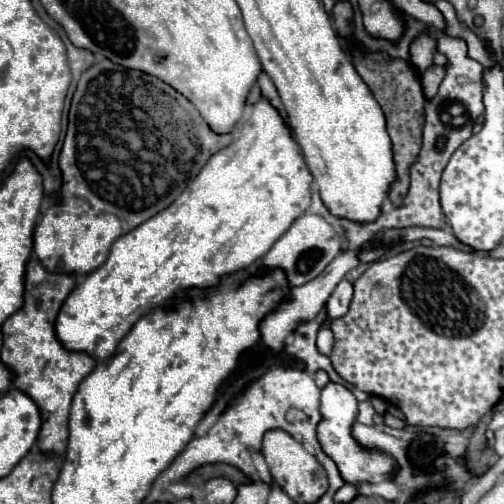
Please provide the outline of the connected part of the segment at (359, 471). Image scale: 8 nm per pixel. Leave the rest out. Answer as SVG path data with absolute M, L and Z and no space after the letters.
M328 383L322 389L320 395L320 413L322 413L322 423L318 425L318 441L322 445L322 449L326 451L326 455L330 455L334 459L334 463L340 469L340 475L344 477L346 483L380 483L392 477L394 473L394 461L378 451L366 451L362 447L358 447L358 443L354 443L352 435L350 435L350 427L356 419L358 413L358 401L352 395L350 389L346 389L340 383Z

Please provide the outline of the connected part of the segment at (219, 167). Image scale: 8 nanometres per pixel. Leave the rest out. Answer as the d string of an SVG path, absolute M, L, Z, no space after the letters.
M262 97L252 105L250 115L236 133L236 139L208 159L182 195L134 231L118 237L106 263L92 271L66 297L66 303L56 319L58 339L62 339L62 345L70 347L70 351L86 351L96 359L110 357L132 325L156 305L170 301L178 289L214 287L224 273L246 269L264 257L266 251L270 251L270 247L288 231L294 219L310 213L310 187L312 175L302 157L300 145L292 137L286 119L266 97Z

